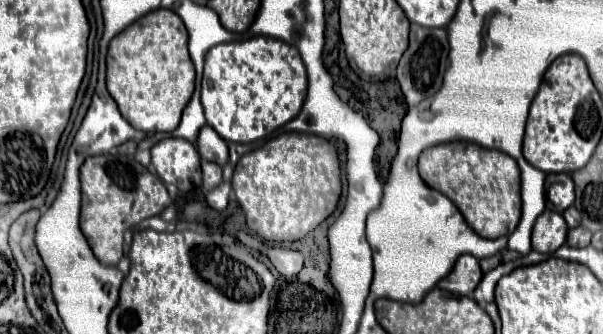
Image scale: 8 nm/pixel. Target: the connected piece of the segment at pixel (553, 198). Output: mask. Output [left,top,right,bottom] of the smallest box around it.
[546,173,574,213]

